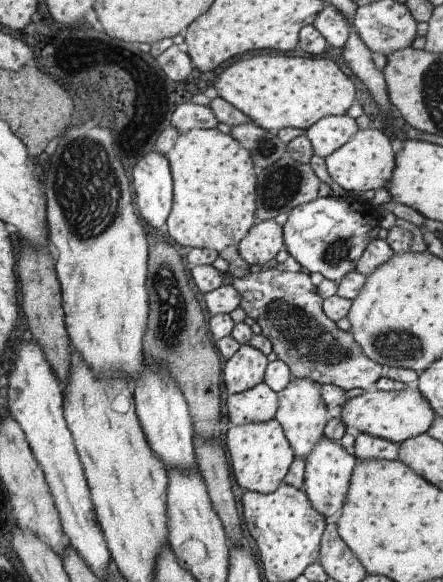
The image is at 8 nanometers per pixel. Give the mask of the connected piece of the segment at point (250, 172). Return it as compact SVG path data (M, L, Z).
M194 128L184 132L177 139L177 142L173 145L173 148L166 154L168 161L170 162L170 169L172 172L172 179L174 182L174 195L172 200L172 207L167 217L167 226L171 238L175 242L181 244L181 246L191 246L200 249L213 249L216 251L222 251L229 246L237 246L241 239L249 232L249 229L256 223L255 222L255 209L256 209L256 184L258 169L254 165L250 152L240 143L236 138L233 138L231 134L224 134L219 129L198 129Z

